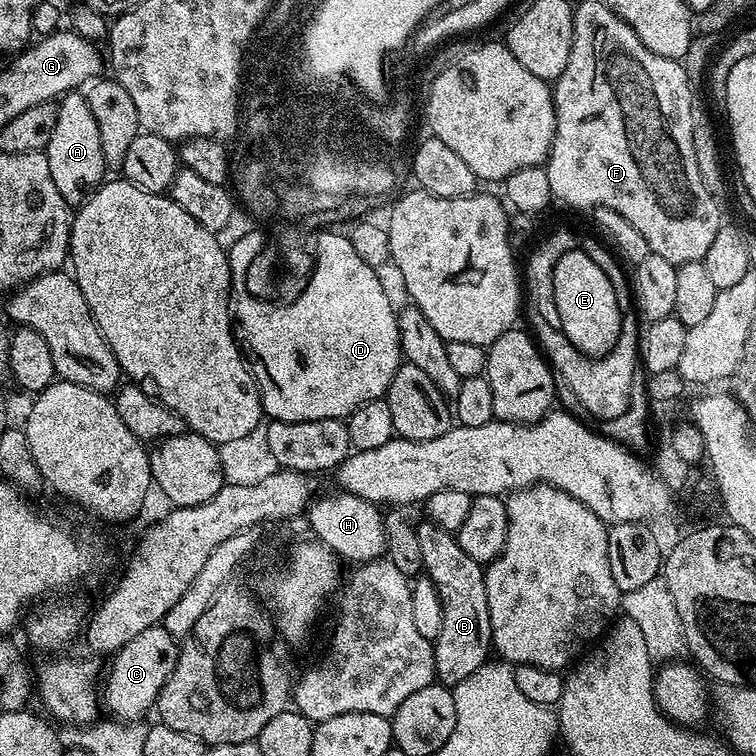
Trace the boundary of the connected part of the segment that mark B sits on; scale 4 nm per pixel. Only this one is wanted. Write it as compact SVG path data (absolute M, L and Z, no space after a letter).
M431 522L416 524L418 546L422 546L423 571L428 572L440 599L440 629L434 635L432 653L436 667L435 679L445 686L460 684L490 656L492 631L486 602L484 568L466 550L462 550L455 535Z

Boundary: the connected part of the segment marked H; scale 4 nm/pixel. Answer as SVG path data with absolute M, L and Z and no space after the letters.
M340 494L336 496L324 496L315 501L307 509L306 519L312 523L315 537L320 540L325 547L331 549L343 561L353 560L353 565L369 564L371 560L379 560L387 553L388 535L386 534L386 526L384 525L384 512L381 511L375 503L367 501L366 498L354 497L352 495Z

